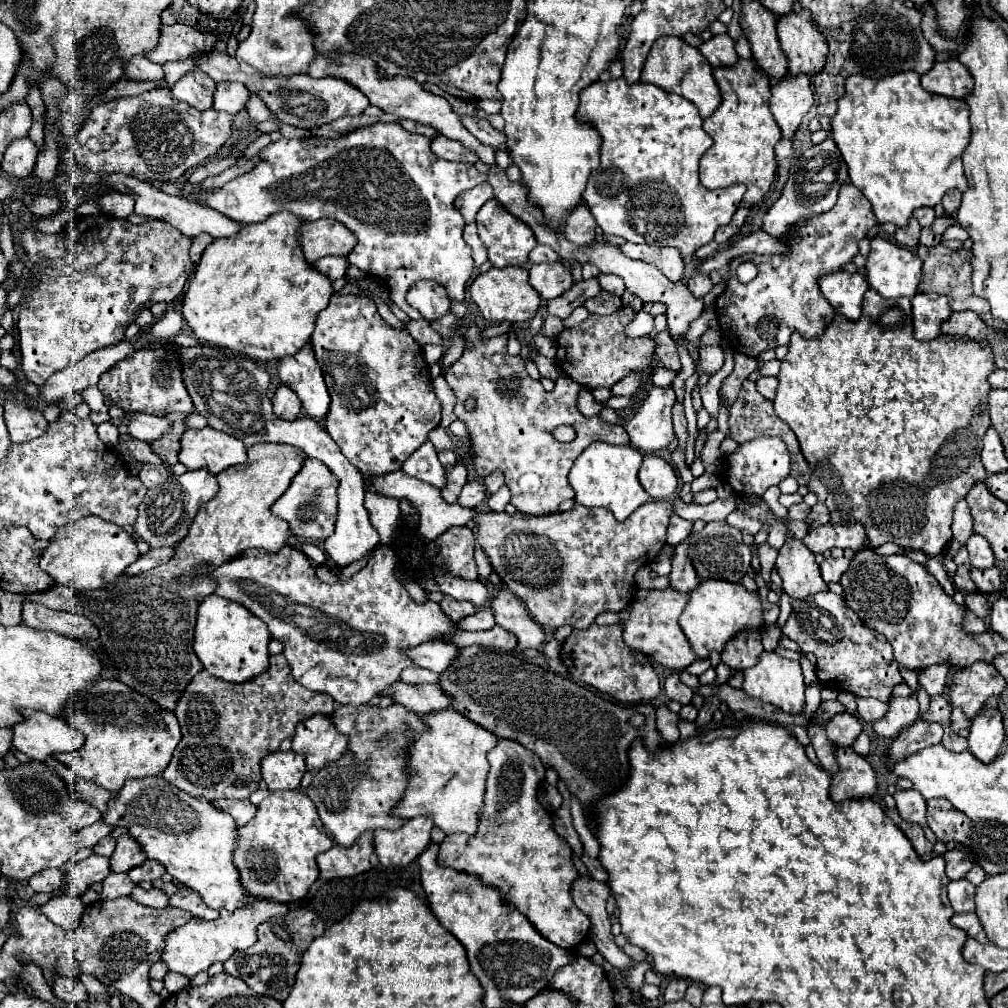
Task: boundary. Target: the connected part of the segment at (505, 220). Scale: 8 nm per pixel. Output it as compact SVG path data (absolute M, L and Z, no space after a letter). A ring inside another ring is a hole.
M495 199L487 201L479 213L477 213L477 227L479 227L479 237L483 245L487 247L489 261L493 267L511 267L511 265L525 265L529 261L531 249L537 245L537 239L531 231L529 225L525 225L521 219L513 217L503 205L499 205Z

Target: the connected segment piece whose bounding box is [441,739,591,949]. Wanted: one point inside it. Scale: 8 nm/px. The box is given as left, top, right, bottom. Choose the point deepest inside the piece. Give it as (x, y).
(517, 849)

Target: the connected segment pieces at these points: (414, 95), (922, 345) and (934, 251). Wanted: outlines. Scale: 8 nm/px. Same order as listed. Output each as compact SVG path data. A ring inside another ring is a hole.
M321 55L317 59L317 63L313 63L313 69L309 71L309 75L311 77L325 77L325 75L341 77L341 79L349 81L351 85L355 85L357 89L361 89L367 95L367 99L371 101L371 105L381 107L385 113L393 113L397 117L407 117L407 119L413 119L421 125L429 125L437 133L445 135L447 139L453 139L453 141L459 141L461 145L465 145L465 149L473 151L479 157L479 161L483 161L487 165L495 163L495 149L489 145L483 145L477 137L473 137L463 127L463 123L459 121L459 115L451 109L449 101L445 97L439 97L439 95L425 91L417 81L411 81L411 77L395 77L389 81L381 81L377 77L373 61L369 61L367 57L341 57L341 61L325 61L325 57L321 57Z
M869 289L857 321L835 315L821 339L805 339L793 333L789 353L777 375L779 387L773 403L775 413L789 423L799 439L803 457L811 467L809 491L827 505L831 525L861 523L875 547L897 543L903 549L941 555L953 537L953 505L965 497L973 483L987 477L979 453L981 437L991 425L987 377L997 367L993 351L981 341L949 337L933 343L915 341L907 307L895 305L909 305L909 299L885 299Z
M919 245L917 255L923 259L923 279L919 285L919 291L923 293L939 293L945 295L949 299L949 305L953 311L965 311L965 309L975 309L981 317L989 315L989 305L985 305L985 301L977 301L977 297L971 295L971 265L969 265L969 251L967 249L947 249L943 245L935 245L935 247L925 247Z

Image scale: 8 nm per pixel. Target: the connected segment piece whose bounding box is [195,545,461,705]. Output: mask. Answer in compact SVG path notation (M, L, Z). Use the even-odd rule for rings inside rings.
M285 545L277 553L269 553L265 549L247 549L239 557L227 561L225 565L213 567L213 565L199 565L195 569L195 575L207 575L217 583L217 595L237 601L245 605L251 613L255 613L269 629L273 639L283 643L283 655L291 665L293 677L297 683L311 691L321 691L331 695L337 703L343 705L363 705L369 703L371 697L377 693L389 689L393 683L401 681L401 671L407 667L413 667L415 663L407 657L407 649L413 649L425 641L437 641L443 637L453 637L459 633L459 625L443 613L443 609L437 603L425 603L417 605L409 599L405 587L395 579L395 567L397 557L387 545L379 545L373 549L373 555L369 557L367 565L355 573L345 583L327 585L321 583L315 575L315 569L311 567L311 561L303 553L289 545ZM299 605L311 607L315 611L321 611L325 619L317 619L319 623L307 623L307 629L295 625L297 609Z

